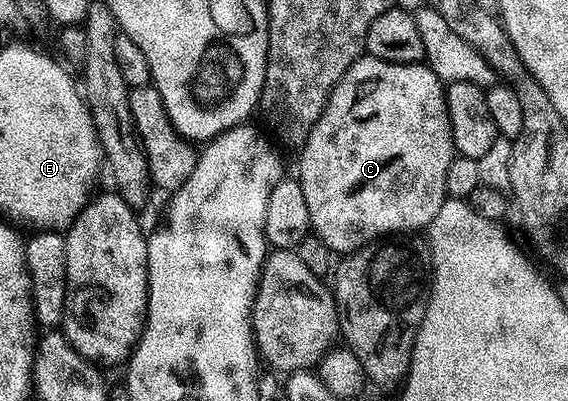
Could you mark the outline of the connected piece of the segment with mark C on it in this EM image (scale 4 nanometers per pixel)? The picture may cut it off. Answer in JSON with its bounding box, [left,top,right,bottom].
[296,56,455,256]

